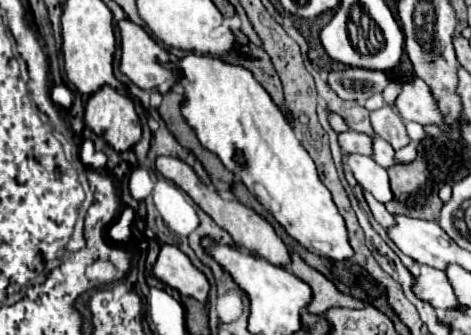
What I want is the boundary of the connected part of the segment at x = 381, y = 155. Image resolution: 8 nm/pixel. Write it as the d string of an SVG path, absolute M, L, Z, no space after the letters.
M375 136L375 140L373 140L373 148L375 148L375 162L379 164L379 166L383 166L383 168L393 168L393 166L397 166L399 162L395 160L395 150L391 148L391 144L387 144L383 138L379 138L379 136Z

